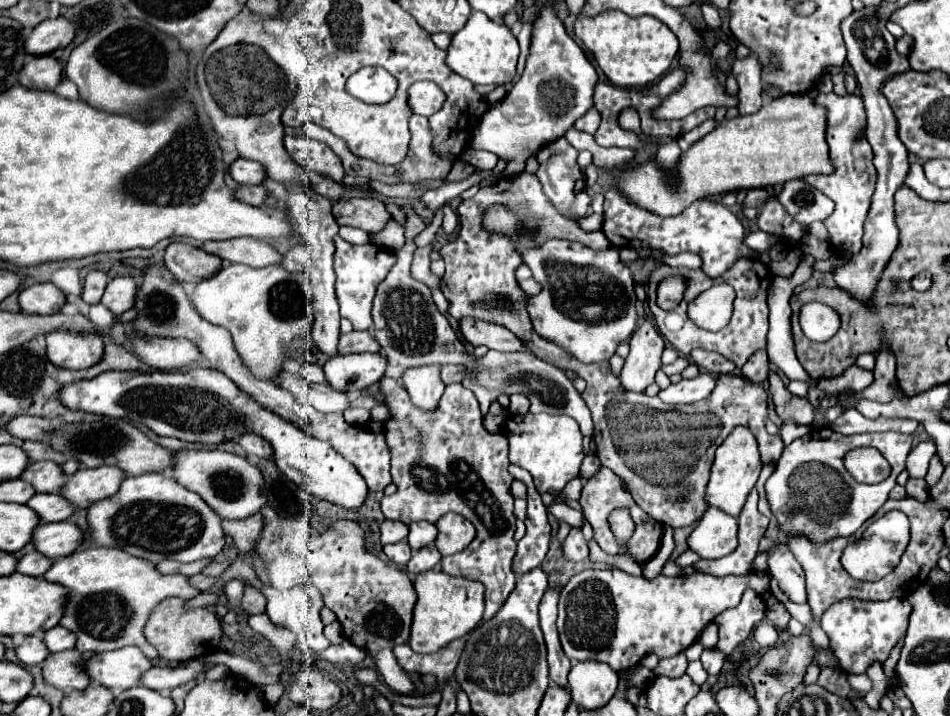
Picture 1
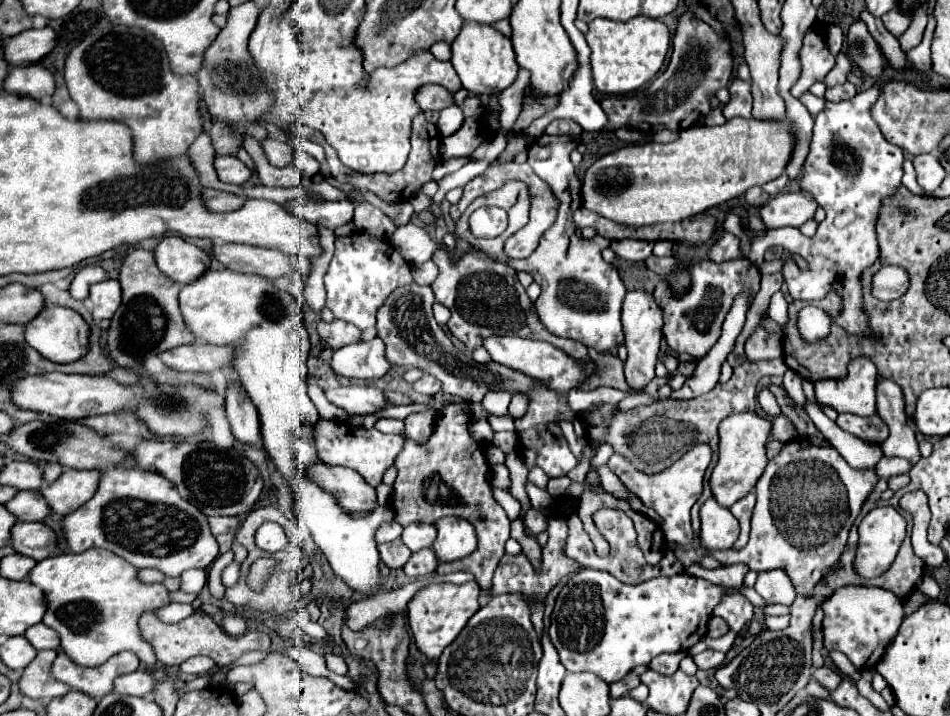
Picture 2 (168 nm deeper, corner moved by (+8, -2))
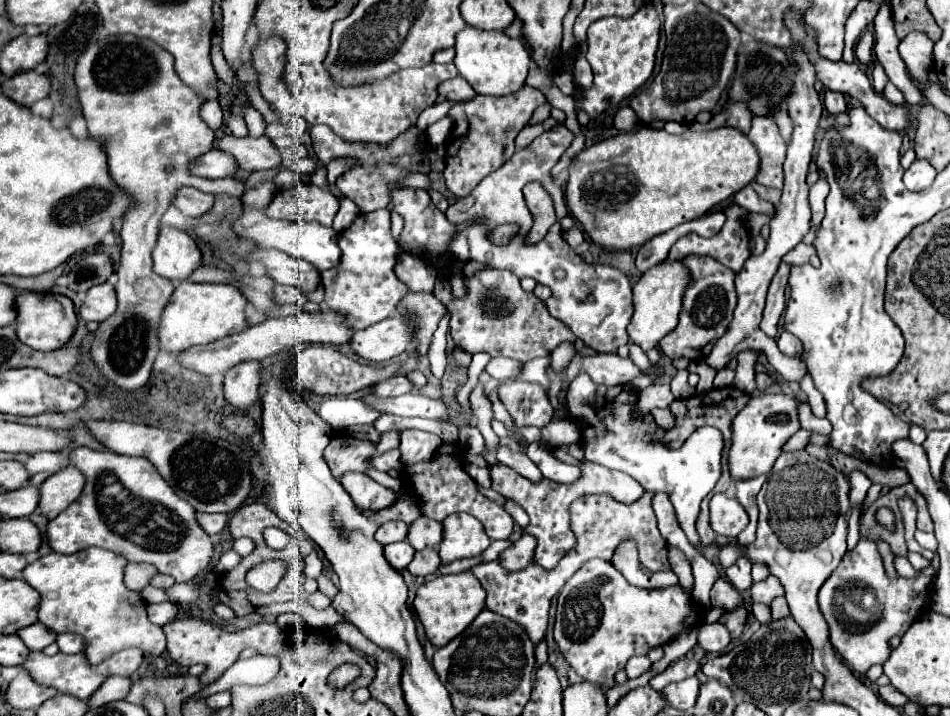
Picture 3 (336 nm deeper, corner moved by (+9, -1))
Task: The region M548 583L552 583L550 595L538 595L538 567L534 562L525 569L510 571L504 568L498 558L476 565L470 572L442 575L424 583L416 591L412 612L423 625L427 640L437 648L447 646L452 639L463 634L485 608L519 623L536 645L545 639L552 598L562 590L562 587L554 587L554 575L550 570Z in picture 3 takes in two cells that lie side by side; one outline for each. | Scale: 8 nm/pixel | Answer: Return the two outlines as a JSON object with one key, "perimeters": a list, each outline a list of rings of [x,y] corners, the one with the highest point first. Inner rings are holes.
{"perimeters":[[[[498,558],[489,563],[476,565],[471,569],[471,573],[478,578],[486,591],[485,608],[519,623],[524,627],[525,632],[528,632],[529,639],[535,645],[545,639],[549,620],[548,610],[551,607],[552,598],[562,590],[562,587],[554,587],[554,575],[550,573],[550,570],[548,570],[548,583],[552,583],[550,595],[538,595],[538,567],[534,565],[534,562],[526,566],[525,569],[510,571],[504,568]]],[[[471,571],[457,575],[442,575],[417,589],[412,612],[423,625],[427,640],[434,647],[445,647],[475,622],[477,615],[485,609],[486,595],[480,581]]]]}

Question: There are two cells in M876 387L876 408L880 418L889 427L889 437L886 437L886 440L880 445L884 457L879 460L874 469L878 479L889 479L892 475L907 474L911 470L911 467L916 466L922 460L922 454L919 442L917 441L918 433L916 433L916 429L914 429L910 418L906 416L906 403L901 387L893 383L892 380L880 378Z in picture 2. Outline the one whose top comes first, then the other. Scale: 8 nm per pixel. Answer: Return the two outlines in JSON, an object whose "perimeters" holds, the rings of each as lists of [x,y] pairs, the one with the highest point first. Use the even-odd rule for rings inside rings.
{"perimeters":[[[[880,379],[876,389],[878,415],[889,427],[889,437],[881,443],[884,456],[897,457],[916,466],[922,460],[916,429],[906,416],[906,403],[901,387],[892,380]]],[[[884,456],[875,465],[874,469],[878,479],[889,479],[892,475],[907,474],[911,470],[911,467],[910,463],[906,463],[904,459]]]]}

